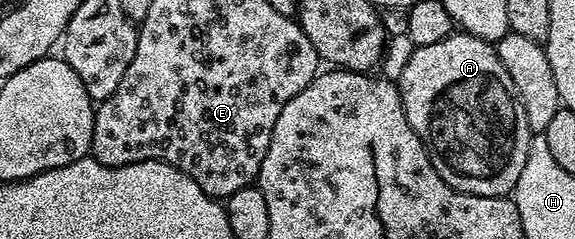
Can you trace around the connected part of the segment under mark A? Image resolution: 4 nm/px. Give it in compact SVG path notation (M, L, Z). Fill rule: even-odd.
M454 32L435 44L418 46L412 52L414 54L406 60L401 70L401 99L407 120L425 141L429 158L439 176L443 176L443 180L459 192L492 198L512 195L517 187L519 172L523 172L523 164L527 164L531 131L527 124L527 112L523 112L515 84L511 76L507 76L507 68L503 68L496 49L475 36Z

